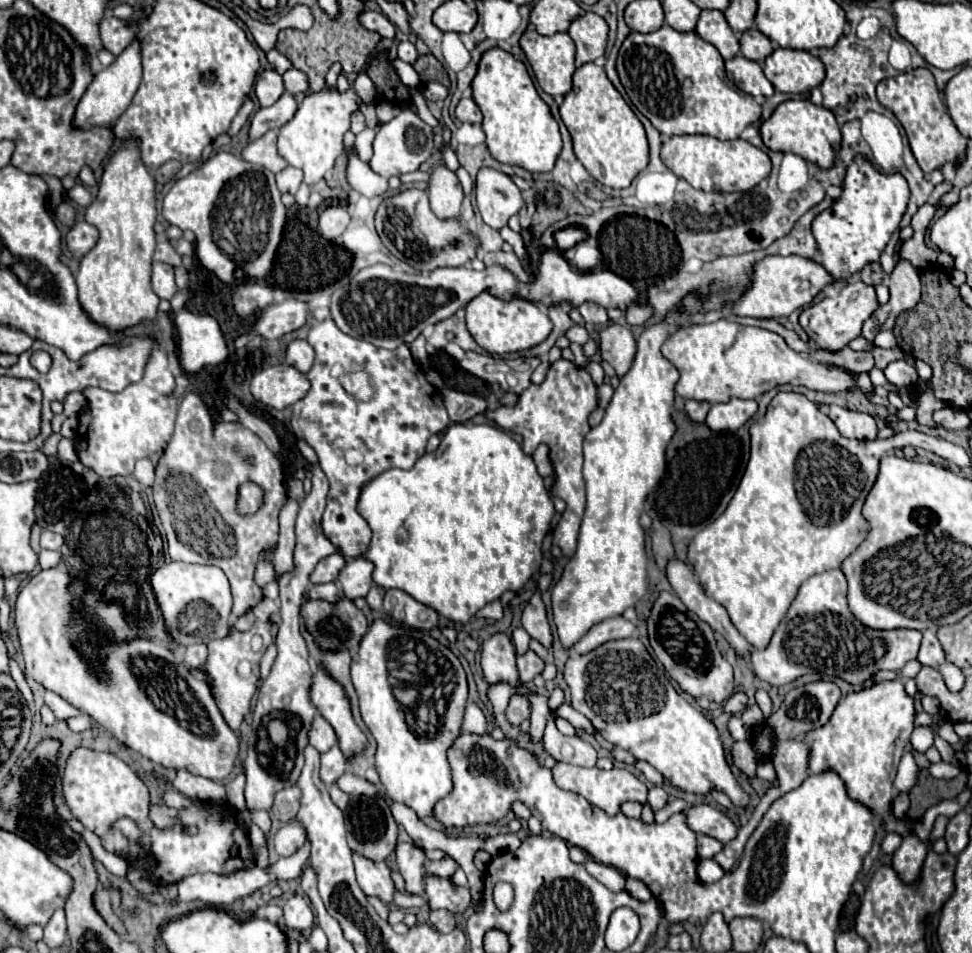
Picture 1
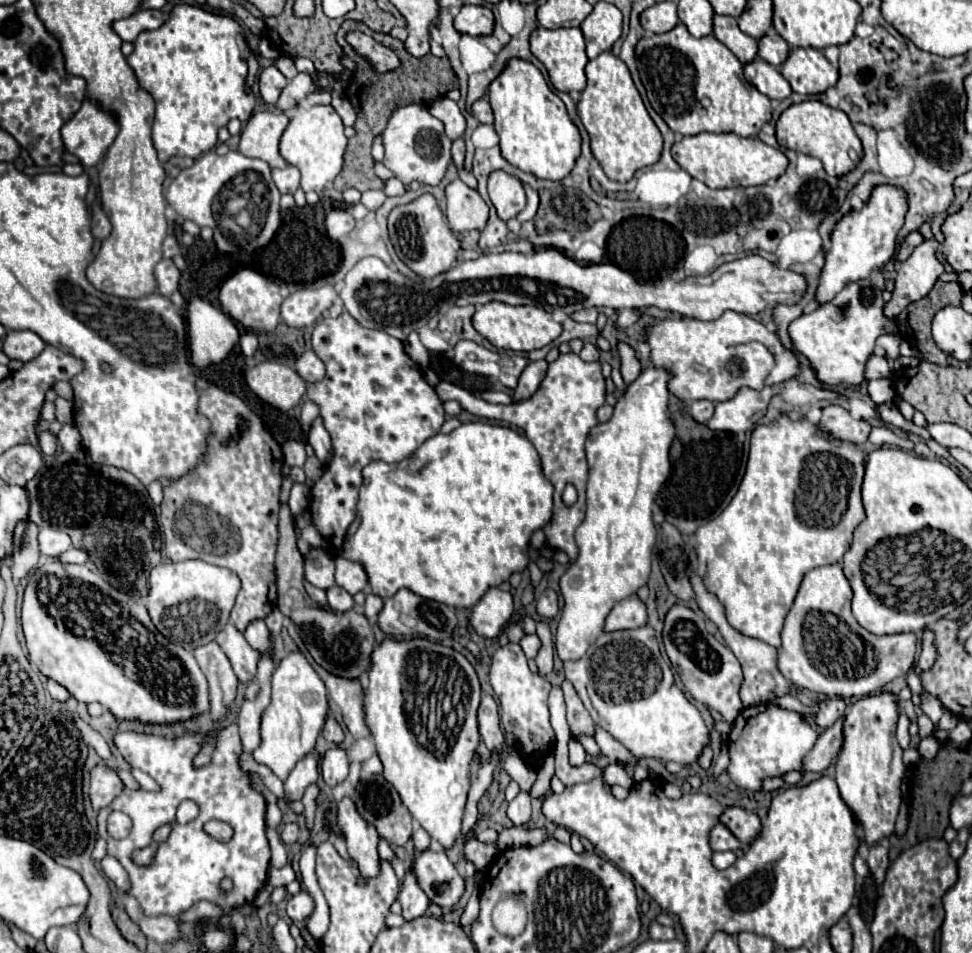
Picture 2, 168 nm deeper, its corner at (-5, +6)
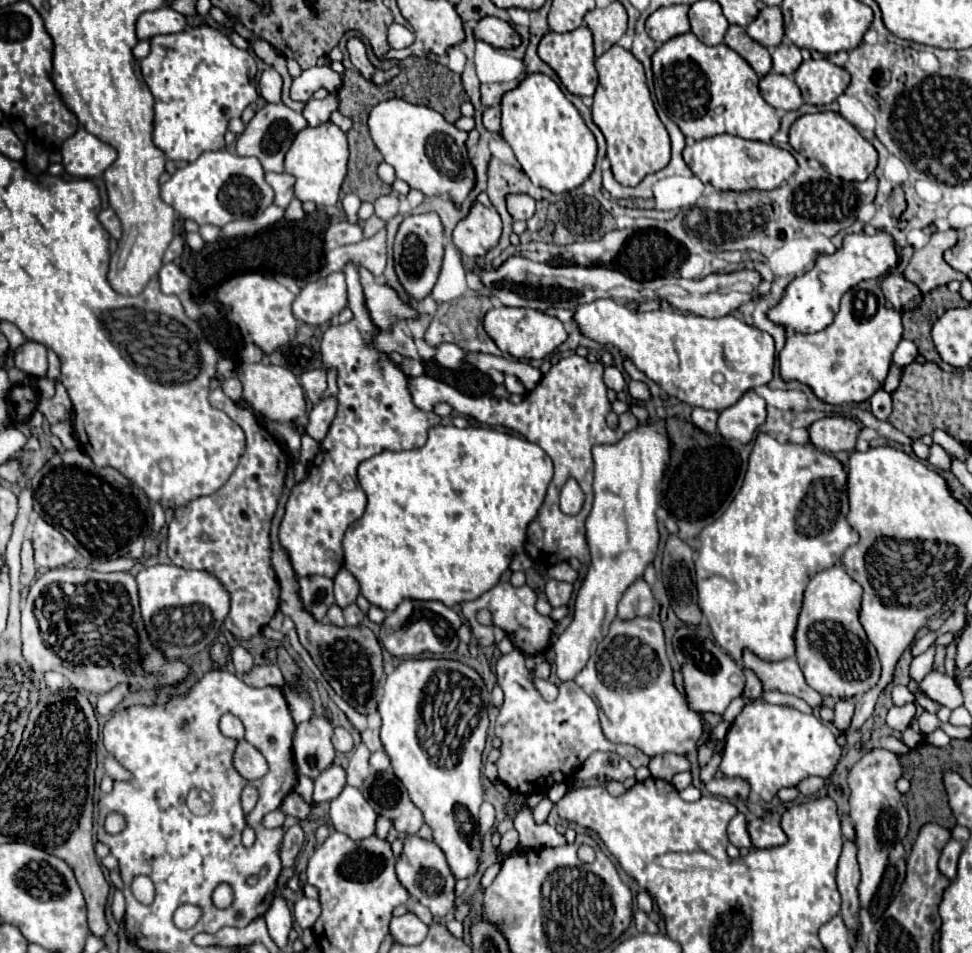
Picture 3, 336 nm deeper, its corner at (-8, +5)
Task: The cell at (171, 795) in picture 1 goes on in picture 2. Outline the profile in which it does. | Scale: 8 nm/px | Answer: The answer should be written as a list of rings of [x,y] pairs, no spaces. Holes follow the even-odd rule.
[[[131,768],[131,774],[142,789],[147,791],[157,791],[157,789],[159,789],[157,782],[153,778],[149,778],[149,775],[146,773],[143,773],[138,769]]]

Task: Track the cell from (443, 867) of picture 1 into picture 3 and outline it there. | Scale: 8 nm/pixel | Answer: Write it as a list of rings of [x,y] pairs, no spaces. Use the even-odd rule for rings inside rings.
[[[512,828],[512,830],[508,830],[506,834],[502,834],[500,844],[498,844],[498,848],[496,848],[494,852],[500,852],[502,856],[508,856],[508,854],[512,854],[516,848],[518,848],[518,832]]]

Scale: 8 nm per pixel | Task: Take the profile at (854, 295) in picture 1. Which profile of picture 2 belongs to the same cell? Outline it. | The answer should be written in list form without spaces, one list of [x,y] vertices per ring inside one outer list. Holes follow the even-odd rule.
[[[869,279],[849,283],[833,301],[801,315],[789,325],[793,349],[809,361],[815,377],[827,387],[859,387],[865,381],[865,363],[875,353],[877,337],[897,331],[895,323],[885,319],[883,305],[881,289],[873,287]]]

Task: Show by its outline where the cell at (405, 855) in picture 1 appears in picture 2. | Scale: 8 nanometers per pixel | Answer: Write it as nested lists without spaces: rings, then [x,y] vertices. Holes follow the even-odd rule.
[[[409,871],[403,879],[403,887],[399,891],[399,903],[403,907],[401,915],[405,917],[405,921],[413,921],[421,915],[427,913],[429,907],[429,899],[427,895],[421,891],[421,887],[415,881],[415,875]]]

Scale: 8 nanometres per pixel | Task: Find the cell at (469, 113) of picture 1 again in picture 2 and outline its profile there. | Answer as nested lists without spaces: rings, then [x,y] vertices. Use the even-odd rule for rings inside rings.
[[[479,99],[473,103],[473,115],[479,123],[493,125],[493,111],[491,111],[491,105],[487,99]]]

